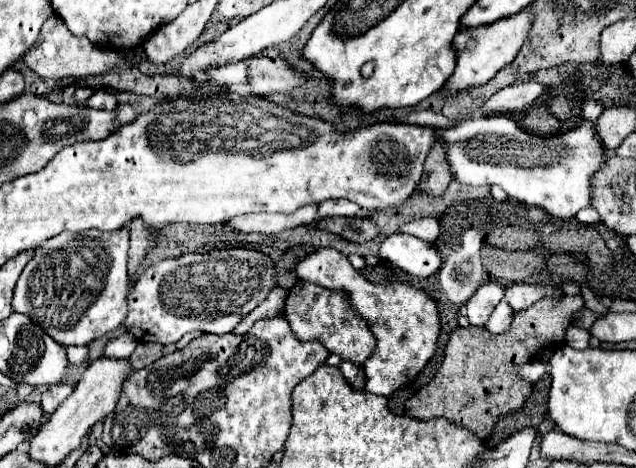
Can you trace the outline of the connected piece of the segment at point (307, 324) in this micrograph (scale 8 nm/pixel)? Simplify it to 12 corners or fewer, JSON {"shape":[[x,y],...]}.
{"shape":[[295,283],[285,319],[297,339],[319,339],[363,365],[375,337],[343,297]]}

